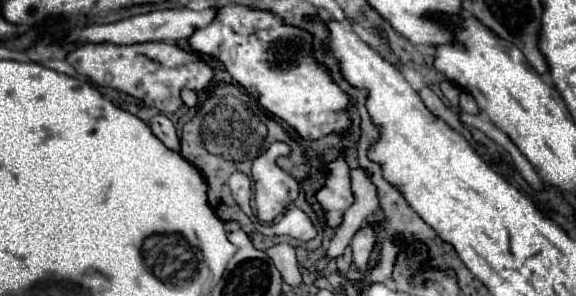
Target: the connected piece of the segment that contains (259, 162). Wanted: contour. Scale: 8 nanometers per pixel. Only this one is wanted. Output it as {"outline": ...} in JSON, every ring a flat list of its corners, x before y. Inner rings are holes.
{"outline":[[269,150,253,162,257,218,261,222,273,222,299,192,299,184,275,164,275,158,277,154]]}

